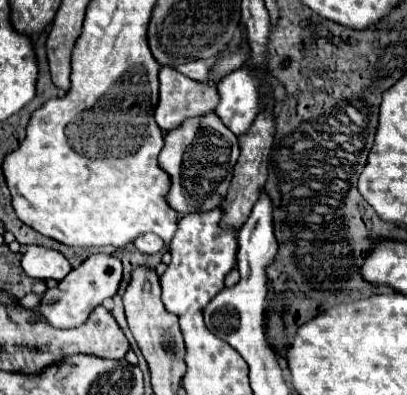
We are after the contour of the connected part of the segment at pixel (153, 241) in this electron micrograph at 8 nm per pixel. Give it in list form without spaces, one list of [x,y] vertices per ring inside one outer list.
[[[153,233],[137,235],[137,239],[133,239],[133,243],[141,253],[157,253],[157,251],[161,251],[165,247],[163,239],[159,235],[153,235]]]

